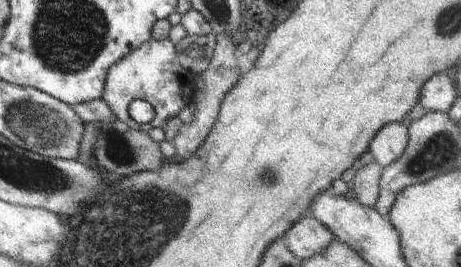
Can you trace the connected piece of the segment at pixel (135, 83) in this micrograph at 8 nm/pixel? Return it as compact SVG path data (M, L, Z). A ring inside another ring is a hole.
M151 38L130 51L108 69L102 99L110 106L116 118L124 124L136 130L150 132L152 128L162 127L169 118L178 115L180 110L185 107L191 92L190 87L185 83L184 72L185 68L178 60L172 41L162 40L162 42L156 42ZM134 99L146 100L154 107L155 115L150 124L140 126L130 118L128 106Z

